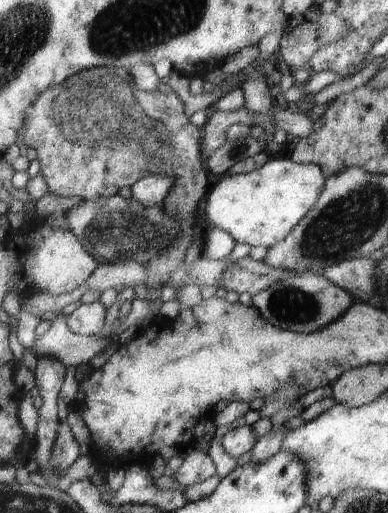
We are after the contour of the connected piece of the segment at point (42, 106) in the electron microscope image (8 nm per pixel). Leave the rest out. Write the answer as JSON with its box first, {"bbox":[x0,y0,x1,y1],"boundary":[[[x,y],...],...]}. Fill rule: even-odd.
{"bbox":[24,67,210,289],"boundary":[[[98,67],[81,71],[77,77],[49,87],[26,111],[26,117],[24,143],[35,149],[40,164],[39,172],[43,173],[50,191],[55,195],[77,196],[91,201],[116,196],[121,187],[132,188],[140,179],[151,175],[165,175],[175,179],[175,185],[162,206],[167,215],[181,219],[181,237],[149,261],[149,277],[145,284],[149,289],[163,289],[171,273],[175,273],[177,267],[186,261],[187,251],[194,241],[197,206],[200,199],[208,195],[210,187],[203,169],[203,134],[199,127],[189,121],[183,102],[174,90],[170,89],[169,93],[159,90],[147,93],[133,82],[127,68]]]}

